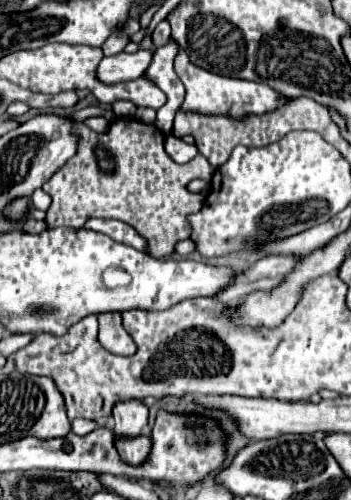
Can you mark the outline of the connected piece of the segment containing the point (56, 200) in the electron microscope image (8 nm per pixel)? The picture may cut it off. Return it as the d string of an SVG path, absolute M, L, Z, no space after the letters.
M124 118L116 120L110 124L110 128L102 134L92 132L86 124L76 124L76 132L80 134L80 144L76 156L48 180L42 190L52 196L52 204L46 212L46 226L48 228L58 228L58 226L84 226L90 218L116 218L122 220L130 226L134 226L140 236L148 240L148 252L154 258L168 258L174 254L174 248L180 240L190 238L190 222L188 218L196 212L200 212L204 204L202 194L192 194L188 192L188 182L202 178L202 180L212 180L214 168L208 164L208 160L202 154L196 154L186 164L176 164L164 150L164 134L152 126L144 124L136 118Z

